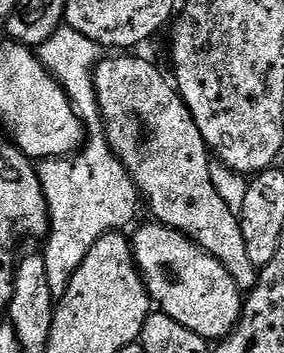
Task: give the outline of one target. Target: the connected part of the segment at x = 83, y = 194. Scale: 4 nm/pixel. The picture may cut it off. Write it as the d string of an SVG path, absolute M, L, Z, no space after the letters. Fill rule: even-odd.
M62 25L45 40L45 44L37 47L37 53L41 64L63 86L64 92L69 96L73 108L89 131L81 149L65 158L49 158L38 163L39 179L43 195L47 200L47 214L51 217L51 225L45 239L47 250L42 251L45 260L45 268L49 275L49 288L53 288L53 296L56 300L65 296L65 288L69 288L69 280L73 280L73 272L81 268L85 256L89 256L89 250L101 236L122 231L135 218L139 206L141 210L141 195L135 187L135 181L129 176L129 172L123 167L123 162L113 152L113 148L107 139L107 131L103 129L103 113L99 107L97 92L95 91L95 67L101 61L101 48L89 36L81 36L77 28Z

